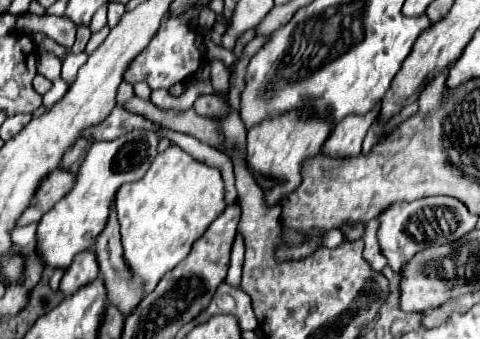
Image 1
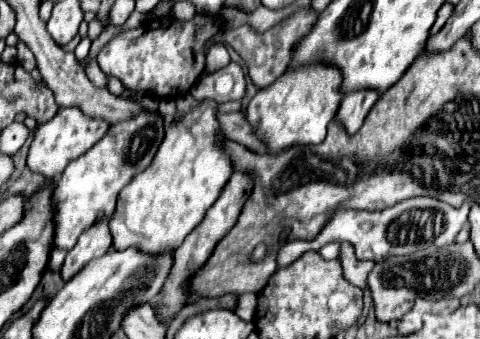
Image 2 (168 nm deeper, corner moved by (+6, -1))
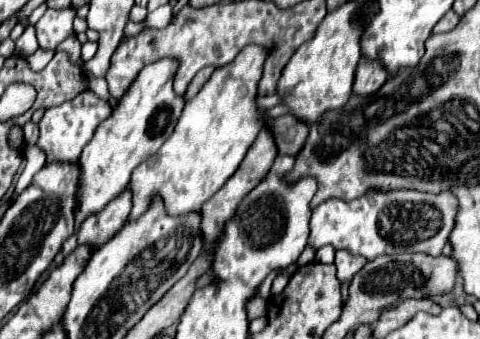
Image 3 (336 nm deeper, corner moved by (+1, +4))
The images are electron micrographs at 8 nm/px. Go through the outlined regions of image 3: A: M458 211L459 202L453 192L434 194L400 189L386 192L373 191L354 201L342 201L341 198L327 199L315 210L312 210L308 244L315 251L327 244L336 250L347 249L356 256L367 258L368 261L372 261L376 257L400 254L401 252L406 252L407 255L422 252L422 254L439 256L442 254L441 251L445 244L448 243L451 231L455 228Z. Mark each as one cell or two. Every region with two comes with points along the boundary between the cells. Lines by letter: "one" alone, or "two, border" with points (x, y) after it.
A: one

